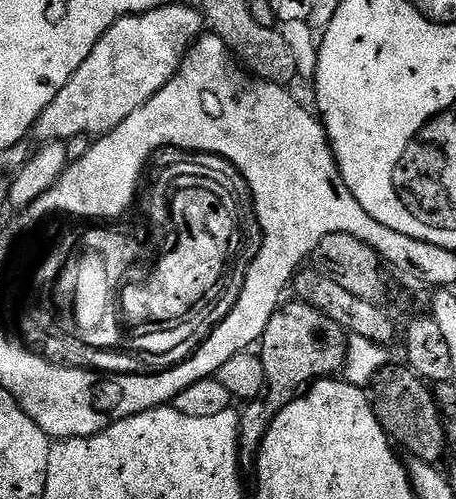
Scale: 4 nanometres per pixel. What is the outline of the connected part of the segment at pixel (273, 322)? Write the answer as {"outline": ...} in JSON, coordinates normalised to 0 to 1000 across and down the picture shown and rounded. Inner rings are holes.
{"outline":[[[634,603],[614,609],[603,621],[564,699],[568,717],[577,721],[577,735],[586,741],[581,786],[557,804],[539,806],[524,828],[524,930],[542,944],[557,942],[586,858],[599,848],[603,834],[636,804],[647,802],[658,784],[671,782],[702,760],[741,749],[761,719],[761,661],[721,639],[721,631],[678,615],[664,603]]]}

